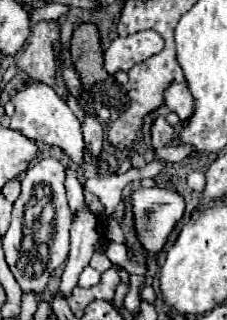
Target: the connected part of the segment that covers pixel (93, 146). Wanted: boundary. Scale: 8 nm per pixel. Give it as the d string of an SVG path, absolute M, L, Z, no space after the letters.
M85 111L85 119L81 121L81 129L83 129L87 151L93 155L93 159L99 157L99 153L103 149L103 127L101 127L99 119L95 119L91 113Z

